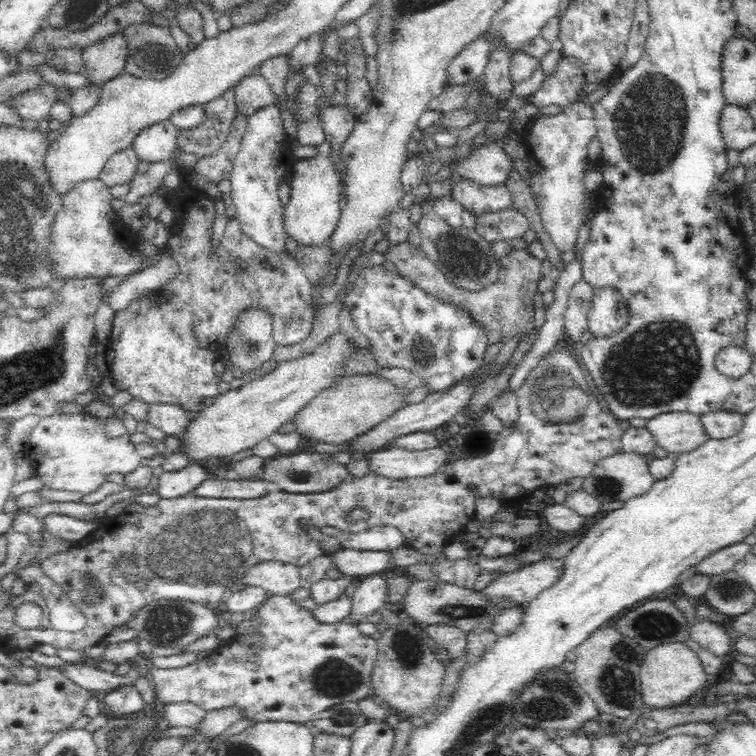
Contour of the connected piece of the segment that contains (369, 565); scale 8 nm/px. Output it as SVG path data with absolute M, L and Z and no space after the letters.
M338 549L330 554L333 566L350 577L386 572L393 567L391 553L383 550Z

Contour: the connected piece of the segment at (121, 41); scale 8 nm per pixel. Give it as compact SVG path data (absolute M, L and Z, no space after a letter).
M122 33L104 36L98 42L82 48L82 74L100 88L112 77L122 74L128 55L126 38Z

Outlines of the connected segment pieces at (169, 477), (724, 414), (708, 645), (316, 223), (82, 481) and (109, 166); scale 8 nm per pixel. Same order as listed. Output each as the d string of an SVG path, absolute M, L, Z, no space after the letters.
M190 463L180 470L162 472L158 476L158 489L155 491L160 499L179 498L187 496L195 490L198 484L209 478L210 474L199 463Z
M717 410L699 416L706 436L714 440L724 440L738 434L744 418L743 414L729 410Z
M695 620L690 624L688 634L690 639L716 656L724 657L730 650L732 634L716 622Z
M318 154L299 159L292 168L290 186L290 198L283 206L283 231L287 239L307 249L310 246L330 246L341 214L338 173L330 164L330 157Z
M59 412L42 418L32 430L21 450L28 458L32 476L36 476L46 490L78 494L79 497L94 492L106 482L108 474L127 475L140 466L141 456L120 418L96 418L87 412L65 414Z
M132 147L119 150L108 158L99 179L109 187L126 184L135 176L139 161Z

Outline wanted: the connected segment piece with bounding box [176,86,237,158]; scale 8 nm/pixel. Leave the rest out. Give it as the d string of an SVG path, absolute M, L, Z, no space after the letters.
M230 86L226 92L223 92L214 98L210 102L202 105L202 122L198 126L192 126L192 128L186 128L179 130L176 138L176 148L182 148L186 154L194 154L196 158L202 158L214 154L224 144L226 137L231 129L231 122L237 112L235 89L234 86Z

